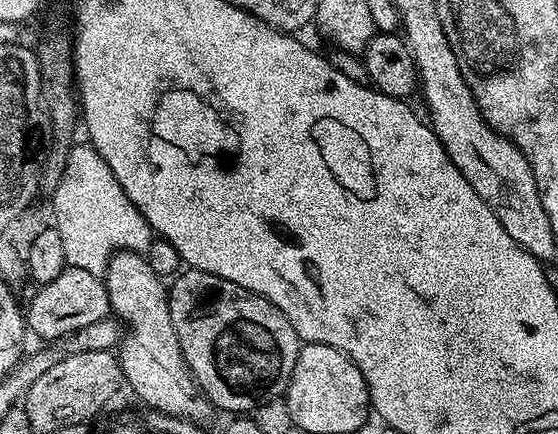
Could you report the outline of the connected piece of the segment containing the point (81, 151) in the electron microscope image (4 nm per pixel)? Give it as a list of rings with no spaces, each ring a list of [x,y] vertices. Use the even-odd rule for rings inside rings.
[[[77,142],[71,149],[66,169],[63,170],[61,184],[52,194],[51,201],[53,201],[53,212],[57,215],[55,226],[63,238],[65,263],[70,268],[87,270],[87,274],[104,277],[109,259],[114,252],[124,250],[145,254],[148,253],[155,239],[155,233],[143,218],[141,211],[133,205],[131,198],[127,198],[123,186],[119,186],[115,174],[111,174],[105,159],[88,142]]]

